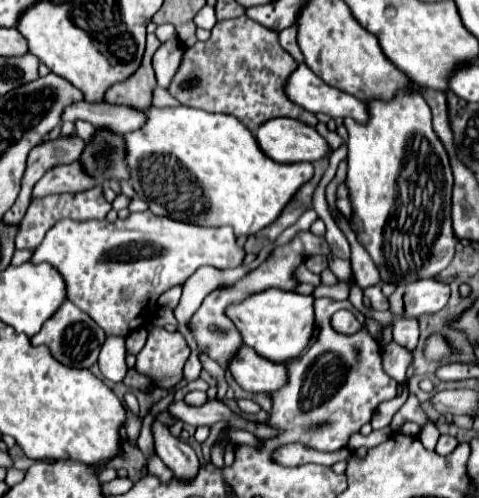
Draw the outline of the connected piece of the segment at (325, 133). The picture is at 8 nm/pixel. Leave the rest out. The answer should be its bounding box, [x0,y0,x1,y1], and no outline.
[316,125,344,149]

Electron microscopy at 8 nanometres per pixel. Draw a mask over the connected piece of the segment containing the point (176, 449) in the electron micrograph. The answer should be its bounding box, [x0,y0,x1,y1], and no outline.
[152,423,200,481]

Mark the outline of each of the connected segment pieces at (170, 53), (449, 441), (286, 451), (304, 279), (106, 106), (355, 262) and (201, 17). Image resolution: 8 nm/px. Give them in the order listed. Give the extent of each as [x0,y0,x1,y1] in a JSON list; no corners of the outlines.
[[154,39,184,89],[436,435,458,455],[272,443,348,467],[296,265,321,286],[62,101,146,135],[336,217,380,289],[194,5,216,29]]

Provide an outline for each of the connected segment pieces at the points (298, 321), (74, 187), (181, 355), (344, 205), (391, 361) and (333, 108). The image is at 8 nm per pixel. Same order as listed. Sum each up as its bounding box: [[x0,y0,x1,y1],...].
[[228,289,316,363],[32,161,96,199],[136,325,190,387],[336,185,352,219],[382,343,412,385],[286,65,368,123]]

